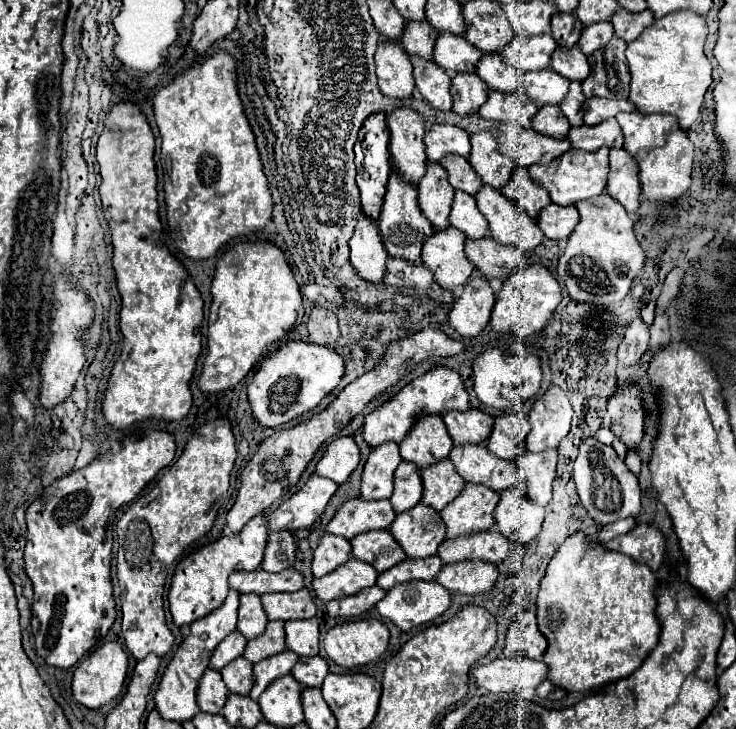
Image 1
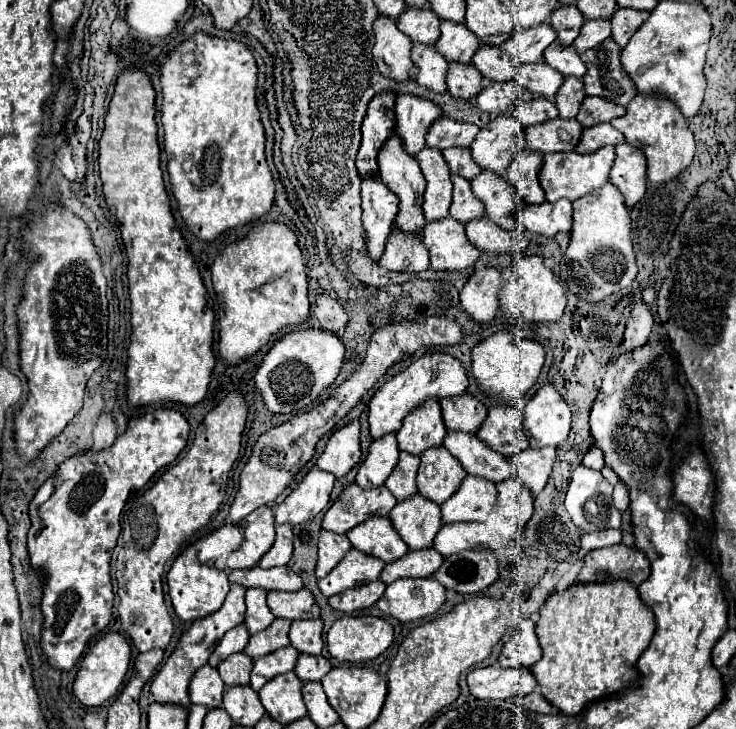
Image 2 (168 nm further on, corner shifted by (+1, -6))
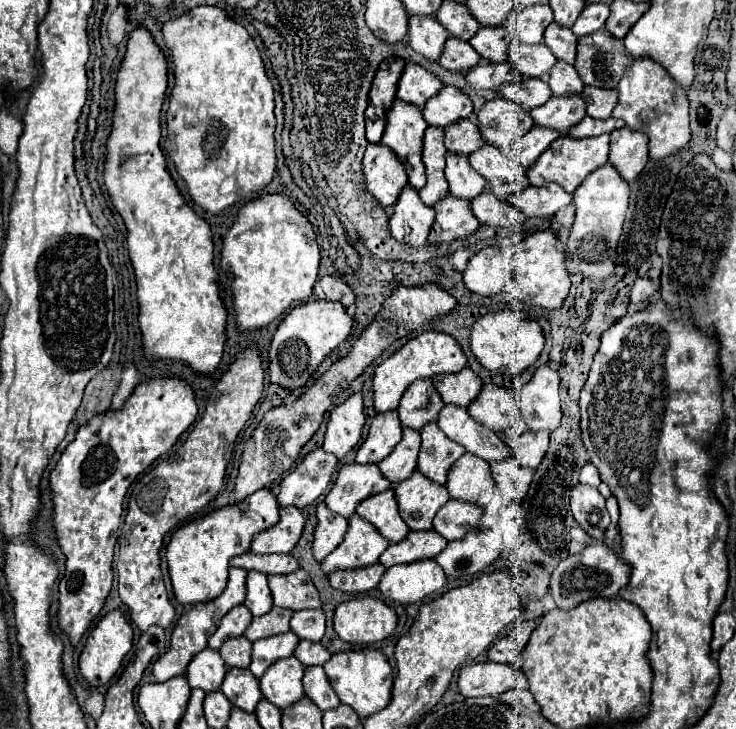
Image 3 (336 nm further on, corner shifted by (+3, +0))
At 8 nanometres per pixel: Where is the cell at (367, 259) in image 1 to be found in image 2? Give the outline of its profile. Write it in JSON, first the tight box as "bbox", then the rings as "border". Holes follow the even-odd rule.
{"bbox":[362,176,398,260],"border":[[[378,176],[362,180],[362,226],[370,260],[380,260],[398,212],[398,198]]]}

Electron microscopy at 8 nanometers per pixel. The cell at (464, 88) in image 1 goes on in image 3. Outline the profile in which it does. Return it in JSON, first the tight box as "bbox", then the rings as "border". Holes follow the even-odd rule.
{"bbox":[438,38,480,70],"border":[[[448,38],[444,44],[444,50],[440,54],[438,60],[444,68],[448,70],[470,70],[480,62],[480,54],[476,54],[476,50],[472,50],[470,42],[460,42],[460,38]]]}

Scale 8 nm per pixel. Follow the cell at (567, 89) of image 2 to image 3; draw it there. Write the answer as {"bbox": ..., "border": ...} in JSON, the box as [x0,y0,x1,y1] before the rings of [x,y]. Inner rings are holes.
{"bbox":[548,60,584,96],"border":[[[558,60],[548,74],[550,74],[548,84],[550,84],[552,96],[574,96],[574,94],[580,94],[584,88],[574,66],[568,62]]]}

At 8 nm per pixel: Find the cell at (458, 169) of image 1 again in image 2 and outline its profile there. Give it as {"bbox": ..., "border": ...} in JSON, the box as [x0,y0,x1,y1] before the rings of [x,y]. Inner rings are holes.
{"bbox":[442,148,482,180],"border":[[[446,148],[446,152],[442,152],[446,164],[450,166],[452,174],[458,174],[466,180],[472,180],[474,176],[478,176],[478,172],[482,172],[482,168],[472,160],[470,150],[468,148]]]}

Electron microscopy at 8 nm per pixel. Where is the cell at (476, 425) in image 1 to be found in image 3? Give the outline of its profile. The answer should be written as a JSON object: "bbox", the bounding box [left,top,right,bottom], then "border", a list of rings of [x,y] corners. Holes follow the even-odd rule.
{"bbox":[432,368,482,408],"border":[[[464,368],[456,374],[442,374],[442,376],[436,374],[436,378],[432,378],[432,382],[446,404],[458,404],[464,408],[482,390],[480,376],[474,374],[470,368]]]}

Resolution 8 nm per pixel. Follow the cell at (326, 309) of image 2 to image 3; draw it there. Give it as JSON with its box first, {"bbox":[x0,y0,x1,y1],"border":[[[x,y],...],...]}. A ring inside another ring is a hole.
{"bbox":[318,276,356,306],"border":[[[324,276],[320,282],[318,282],[318,288],[322,290],[322,296],[328,298],[328,300],[338,300],[338,302],[344,302],[344,306],[350,306],[352,302],[356,302],[356,294],[354,290],[346,284],[346,280],[342,276]]]}

